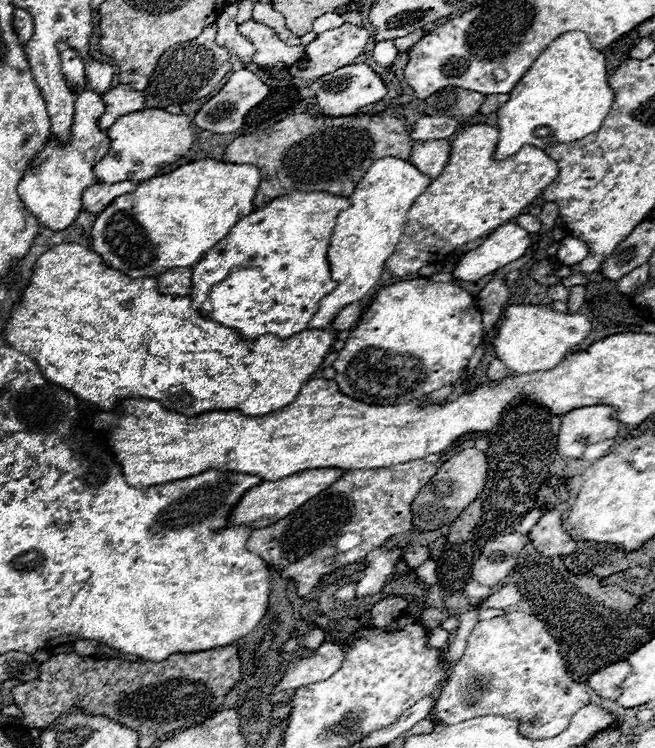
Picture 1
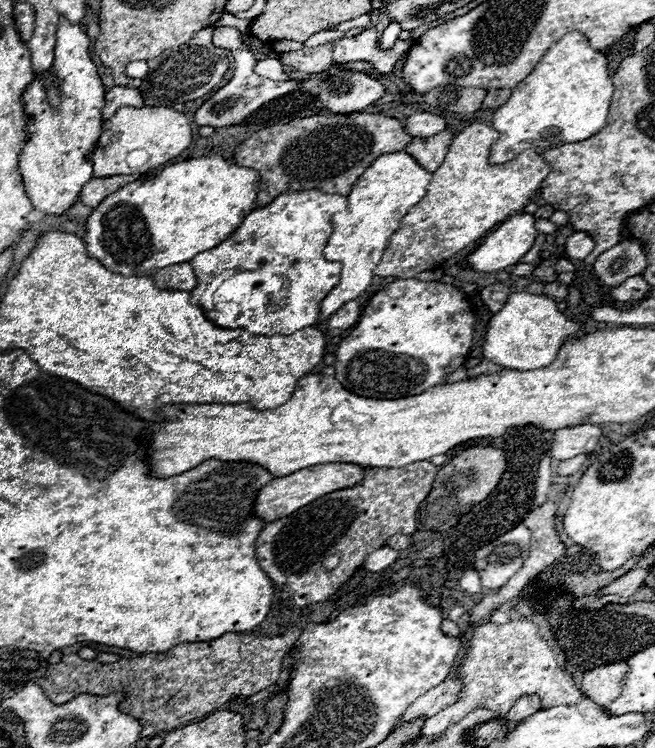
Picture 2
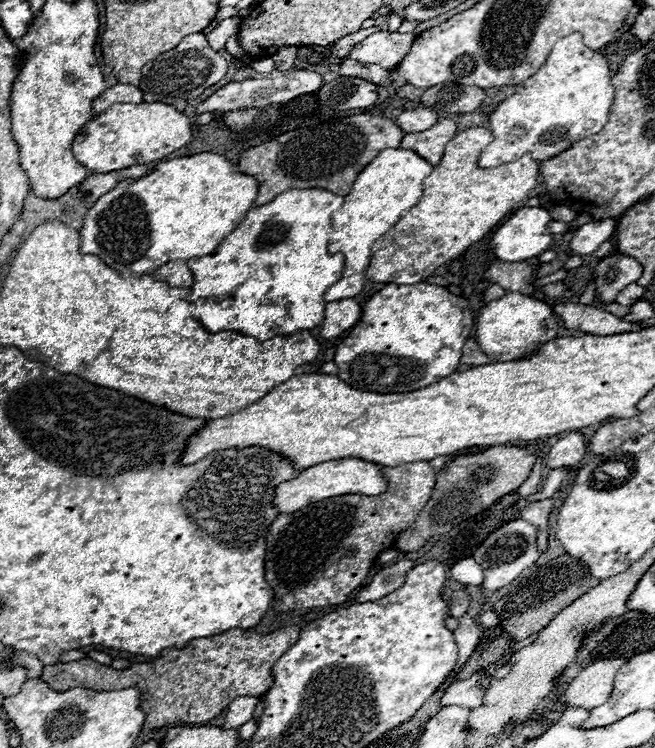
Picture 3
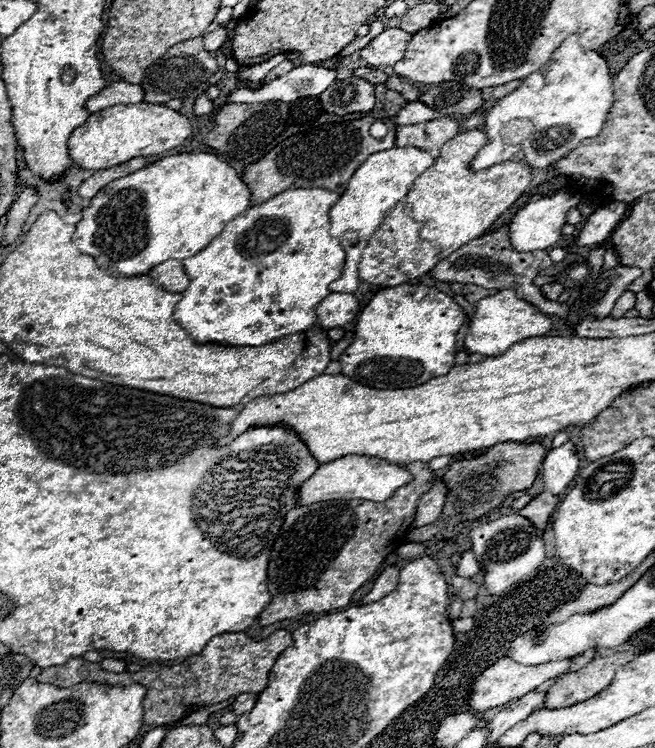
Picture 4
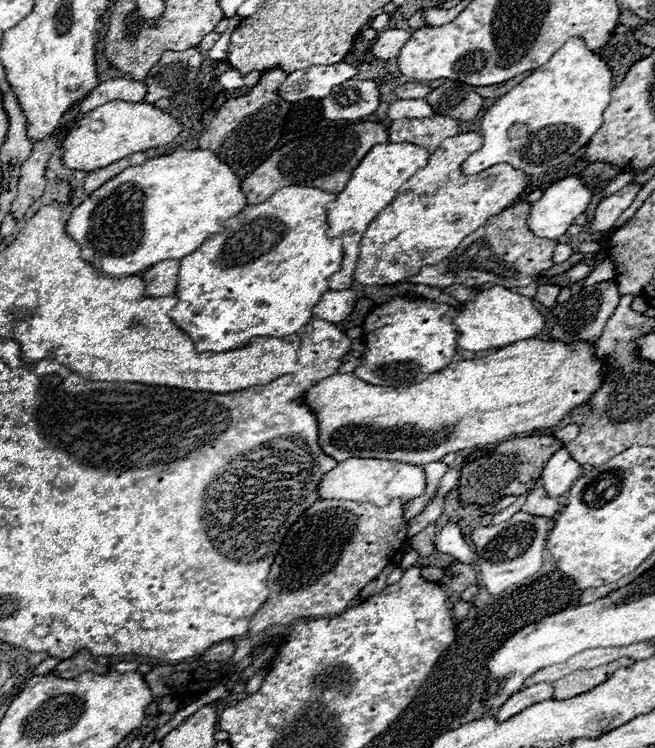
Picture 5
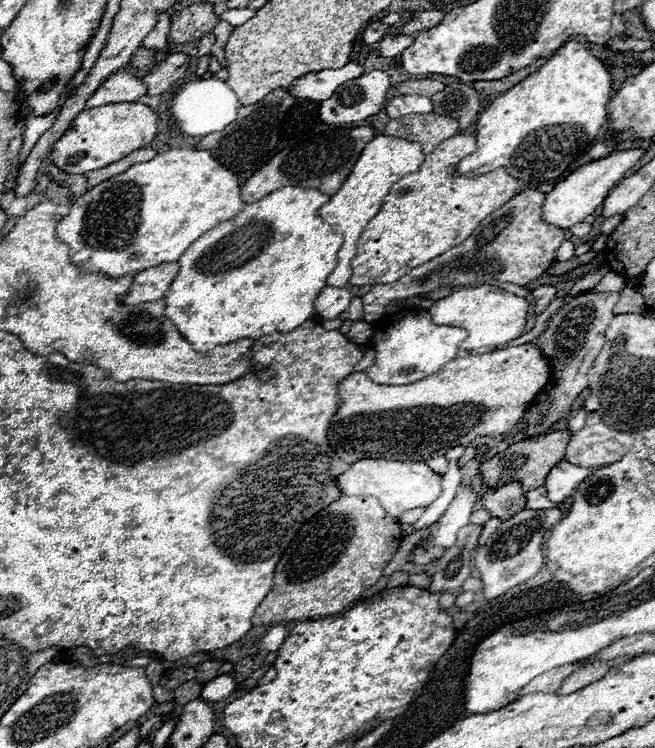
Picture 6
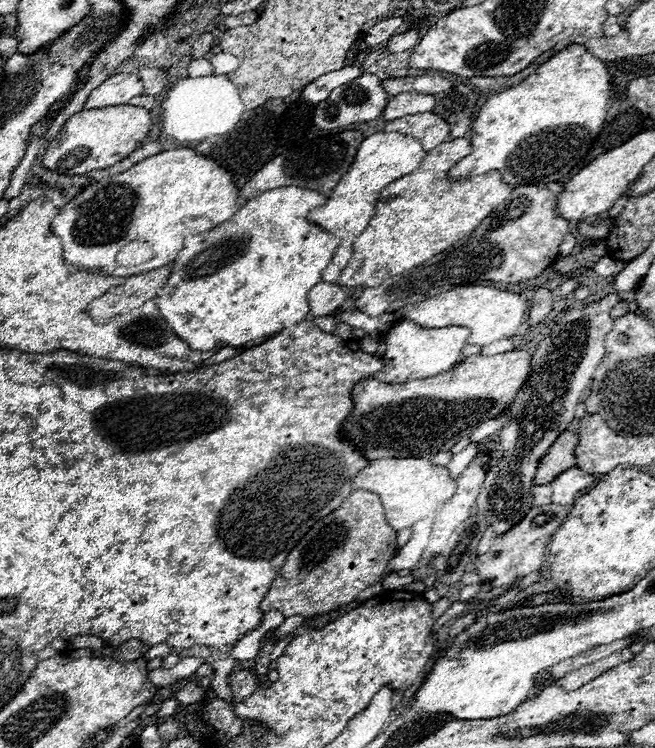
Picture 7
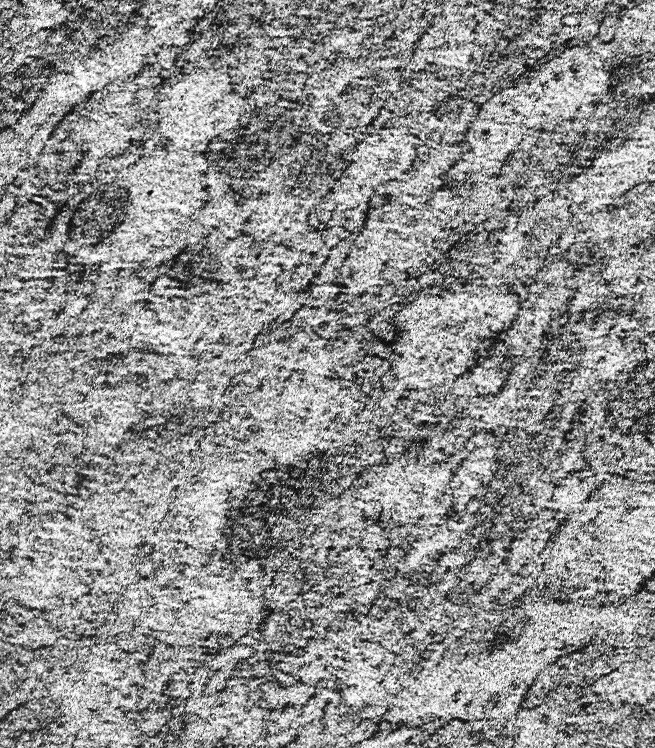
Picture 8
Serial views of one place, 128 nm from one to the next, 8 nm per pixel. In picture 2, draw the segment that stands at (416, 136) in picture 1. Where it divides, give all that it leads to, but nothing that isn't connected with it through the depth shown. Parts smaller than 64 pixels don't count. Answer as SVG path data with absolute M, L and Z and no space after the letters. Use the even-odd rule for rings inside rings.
M418 112L418 114L412 114L406 118L404 122L404 128L410 136L418 136L418 138L428 138L432 134L438 134L440 130L446 128L446 122L444 118L440 116L434 116L430 112Z

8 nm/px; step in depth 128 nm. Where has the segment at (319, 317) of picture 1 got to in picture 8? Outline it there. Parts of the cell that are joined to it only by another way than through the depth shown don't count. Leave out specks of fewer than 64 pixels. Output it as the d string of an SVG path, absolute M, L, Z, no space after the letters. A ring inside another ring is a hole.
M404 128L374 130L364 140L360 140L356 144L352 162L348 164L344 174L334 182L332 190L322 196L320 206L316 206L316 210L312 210L308 214L308 224L312 228L316 228L316 230L342 226L344 230L350 232L350 236L344 238L342 242L338 242L338 246L332 248L332 254L328 254L328 258L324 260L324 266L320 268L322 276L330 278L334 274L336 266L350 254L352 238L362 232L362 226L364 226L364 220L366 220L366 212L364 210L368 208L368 200L374 196L378 186L382 186L388 180L398 178L400 174L404 174L410 168L410 164L416 162L418 156L426 154L428 150L430 148L424 142L420 142L420 138L416 138L414 134L408 134L408 130L404 130Z

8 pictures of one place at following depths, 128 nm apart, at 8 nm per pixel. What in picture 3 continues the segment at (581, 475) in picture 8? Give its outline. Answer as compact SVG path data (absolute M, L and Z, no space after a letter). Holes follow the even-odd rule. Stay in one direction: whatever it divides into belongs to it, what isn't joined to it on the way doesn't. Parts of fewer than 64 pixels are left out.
M568 432L564 436L558 438L558 442L550 448L548 456L544 458L544 466L546 468L562 468L562 466L570 466L576 468L578 462L584 458L586 454L586 438L584 434L578 432Z

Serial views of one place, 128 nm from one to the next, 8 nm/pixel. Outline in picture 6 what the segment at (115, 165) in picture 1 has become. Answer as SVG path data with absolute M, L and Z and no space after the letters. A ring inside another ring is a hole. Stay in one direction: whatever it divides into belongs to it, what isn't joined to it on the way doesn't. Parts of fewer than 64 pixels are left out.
M120 102L90 108L80 112L72 120L68 132L52 146L50 160L66 174L86 174L90 170L98 170L112 162L118 162L134 150L146 148L154 140L156 132L158 132L158 116L146 104Z

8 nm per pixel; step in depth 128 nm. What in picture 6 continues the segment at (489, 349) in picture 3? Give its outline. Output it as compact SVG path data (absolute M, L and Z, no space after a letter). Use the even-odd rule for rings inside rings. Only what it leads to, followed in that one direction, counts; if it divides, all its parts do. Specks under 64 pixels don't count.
M476 286L476 288L456 290L450 296L436 300L428 308L428 312L430 312L434 324L458 326L458 328L468 330L468 338L460 346L466 350L474 350L474 348L482 348L482 346L506 344L506 342L522 336L524 324L526 324L528 302L526 302L526 298L514 296L496 286Z

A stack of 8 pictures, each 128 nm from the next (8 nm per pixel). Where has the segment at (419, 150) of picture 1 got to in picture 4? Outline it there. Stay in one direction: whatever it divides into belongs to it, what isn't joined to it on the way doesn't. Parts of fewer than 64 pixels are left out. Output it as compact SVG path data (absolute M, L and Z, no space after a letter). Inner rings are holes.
M438 118L420 124L396 128L396 146L416 146L428 150L432 158L440 156L440 146L458 134L458 122L452 118Z

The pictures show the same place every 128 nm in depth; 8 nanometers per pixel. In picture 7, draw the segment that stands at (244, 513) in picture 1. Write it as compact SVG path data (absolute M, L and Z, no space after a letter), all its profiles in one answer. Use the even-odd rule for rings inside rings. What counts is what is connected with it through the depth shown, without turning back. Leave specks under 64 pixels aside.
M380 458L372 460L356 478L352 480L354 488L368 490L380 496L386 520L392 528L402 530L410 528L428 512L436 510L444 502L448 502L456 492L456 482L450 478L444 466L436 466L426 458Z

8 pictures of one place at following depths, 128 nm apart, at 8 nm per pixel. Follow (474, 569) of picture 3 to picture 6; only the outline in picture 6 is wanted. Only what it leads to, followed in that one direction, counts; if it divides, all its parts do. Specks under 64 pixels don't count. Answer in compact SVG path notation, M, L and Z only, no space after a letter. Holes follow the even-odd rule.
M464 484L458 486L456 498L452 500L452 504L446 508L446 512L432 530L432 546L442 546L442 548L454 546L456 532L470 522L470 514L476 500L478 500L478 492L474 488Z

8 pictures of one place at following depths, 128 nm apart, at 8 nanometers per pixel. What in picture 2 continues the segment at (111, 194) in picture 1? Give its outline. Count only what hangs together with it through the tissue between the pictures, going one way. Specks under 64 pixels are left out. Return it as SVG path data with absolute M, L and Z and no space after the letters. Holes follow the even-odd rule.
M126 174L126 176L108 176L108 178L92 178L88 184L82 186L82 192L80 192L80 202L90 206L90 208L96 208L108 194L116 192L120 186L132 182L132 180L138 180L142 178L140 174Z

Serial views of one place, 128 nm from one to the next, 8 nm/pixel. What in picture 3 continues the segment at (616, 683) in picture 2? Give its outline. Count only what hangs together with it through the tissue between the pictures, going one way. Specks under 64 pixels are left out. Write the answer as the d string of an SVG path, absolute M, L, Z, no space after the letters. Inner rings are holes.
M612 658L612 660L598 660L586 666L564 690L560 702L576 708L596 708L604 704L614 688L614 676L618 668L626 662L626 658Z

